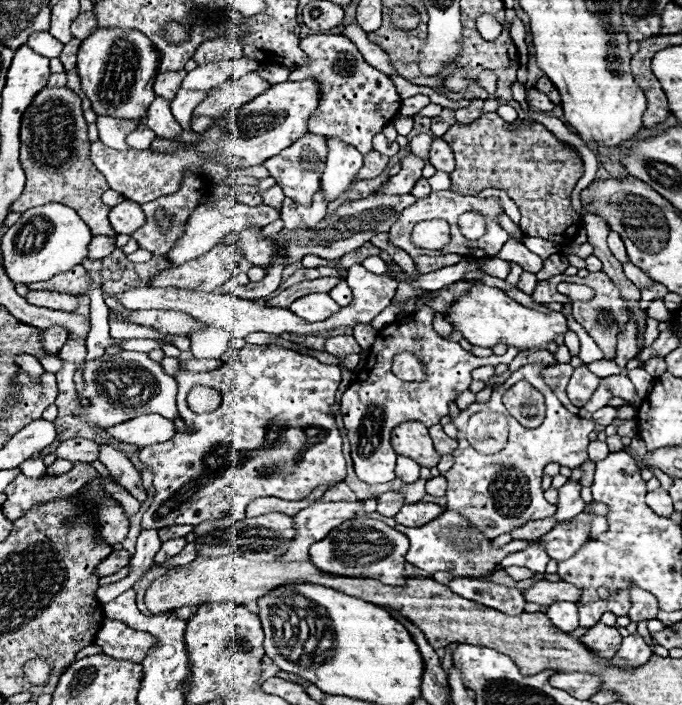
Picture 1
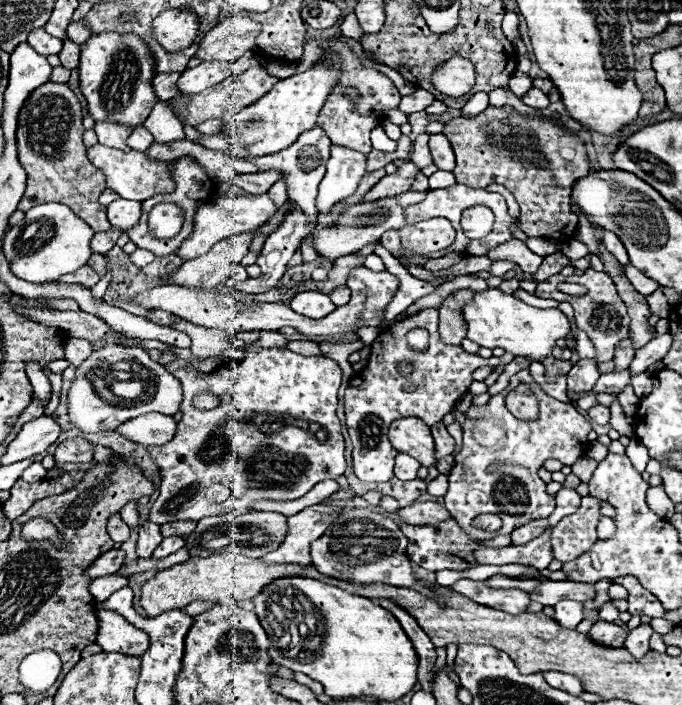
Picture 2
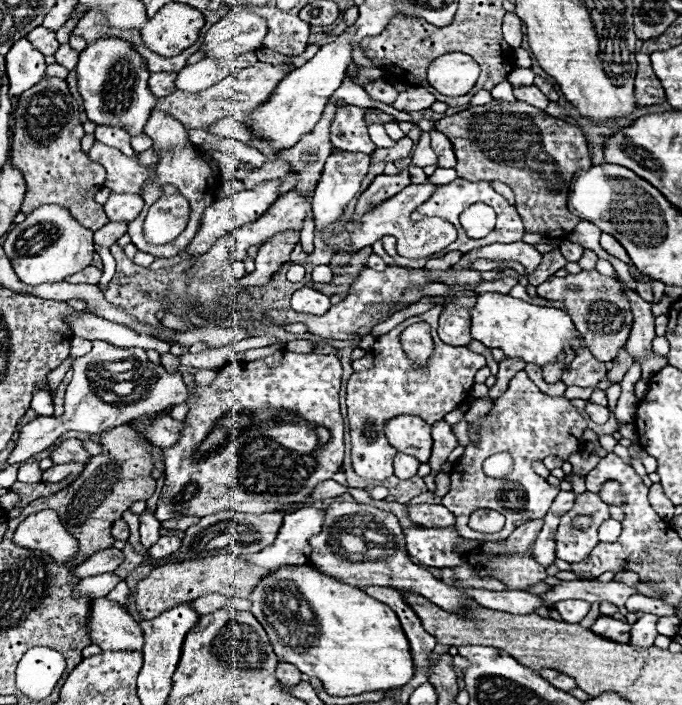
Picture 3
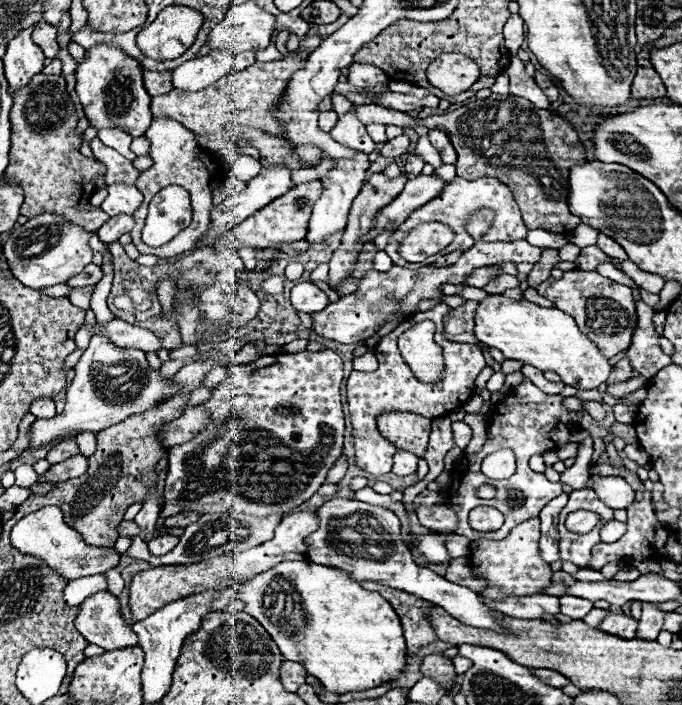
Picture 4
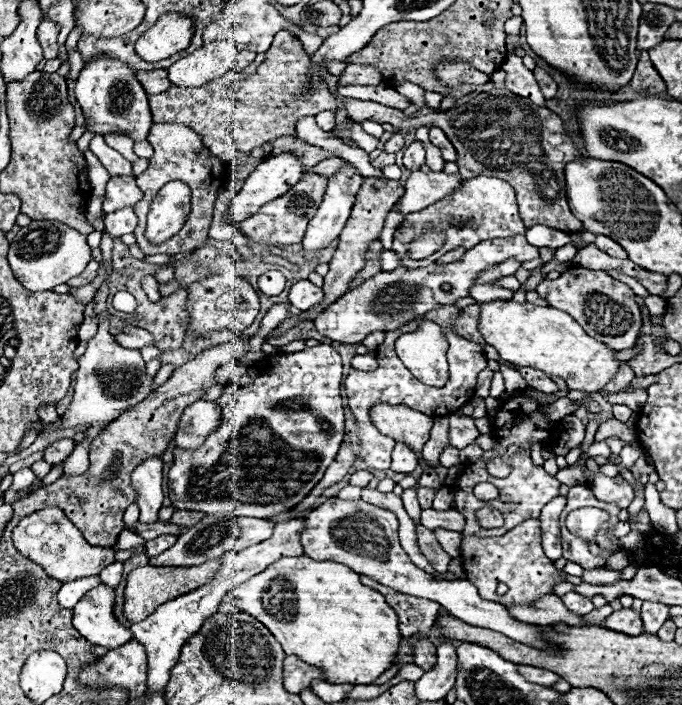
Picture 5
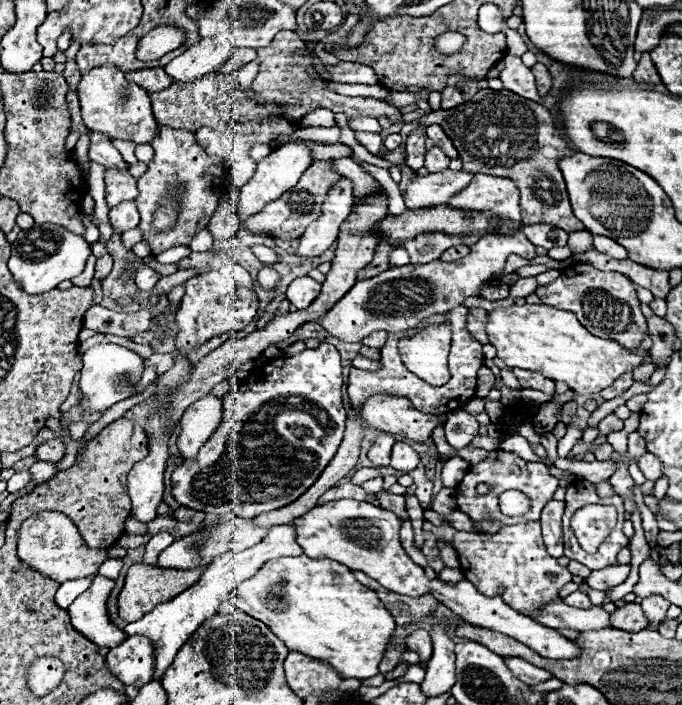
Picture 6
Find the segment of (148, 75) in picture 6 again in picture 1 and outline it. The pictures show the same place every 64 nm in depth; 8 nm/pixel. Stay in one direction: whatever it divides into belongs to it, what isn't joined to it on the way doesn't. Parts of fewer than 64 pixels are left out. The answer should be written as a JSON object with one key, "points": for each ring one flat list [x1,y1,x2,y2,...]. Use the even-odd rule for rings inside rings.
{"points":[[186,70,158,74,156,82,154,82,154,92,158,96,164,96,166,100,172,100,176,96,176,92,180,90,180,84,182,84,184,78,186,78]]}

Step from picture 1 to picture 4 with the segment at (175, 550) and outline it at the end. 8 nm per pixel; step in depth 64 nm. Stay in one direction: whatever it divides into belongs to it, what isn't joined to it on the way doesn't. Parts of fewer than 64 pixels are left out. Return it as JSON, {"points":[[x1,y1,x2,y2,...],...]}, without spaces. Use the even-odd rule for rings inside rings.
{"points":[[158,536,148,542,148,550,152,556,164,556,172,548,176,548,176,544,178,544,178,536]]}

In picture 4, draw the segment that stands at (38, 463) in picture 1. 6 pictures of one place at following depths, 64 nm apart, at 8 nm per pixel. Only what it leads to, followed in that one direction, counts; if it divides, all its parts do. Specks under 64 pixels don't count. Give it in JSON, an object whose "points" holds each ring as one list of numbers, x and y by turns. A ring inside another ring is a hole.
{"points":[[22,464,14,470,16,474,16,486,22,486,22,488,30,488,32,484,38,482,38,472,32,470,30,464]]}

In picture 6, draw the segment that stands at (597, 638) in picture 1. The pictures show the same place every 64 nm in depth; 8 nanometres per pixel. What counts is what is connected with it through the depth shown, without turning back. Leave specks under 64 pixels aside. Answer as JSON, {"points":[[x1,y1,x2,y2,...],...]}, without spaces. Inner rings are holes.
{"points":[[632,602,622,608,616,608,616,612,610,614,610,626,622,628,626,632,640,632,642,628,648,628,648,620,646,620,640,604]]}

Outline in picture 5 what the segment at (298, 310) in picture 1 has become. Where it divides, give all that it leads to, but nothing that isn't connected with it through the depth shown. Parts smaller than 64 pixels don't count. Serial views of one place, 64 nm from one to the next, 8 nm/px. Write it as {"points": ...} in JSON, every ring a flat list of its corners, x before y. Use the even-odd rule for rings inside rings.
{"points":[[298,280,292,288,290,288,290,304,302,312,306,312,308,308,316,308,322,300,324,300,324,292,322,288,314,286,310,280]]}

